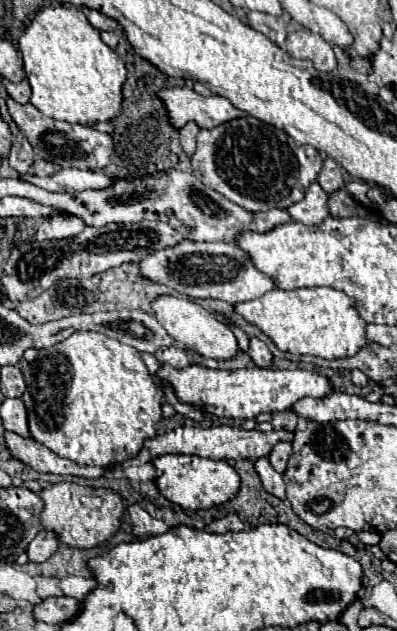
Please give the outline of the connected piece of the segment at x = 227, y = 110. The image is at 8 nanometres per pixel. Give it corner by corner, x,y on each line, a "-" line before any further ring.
176,87
158,93
168,109
168,117
176,129
186,125
188,121
196,121
198,127
212,129
230,119
238,119
246,113
236,109
226,97
210,95
202,97
190,87

